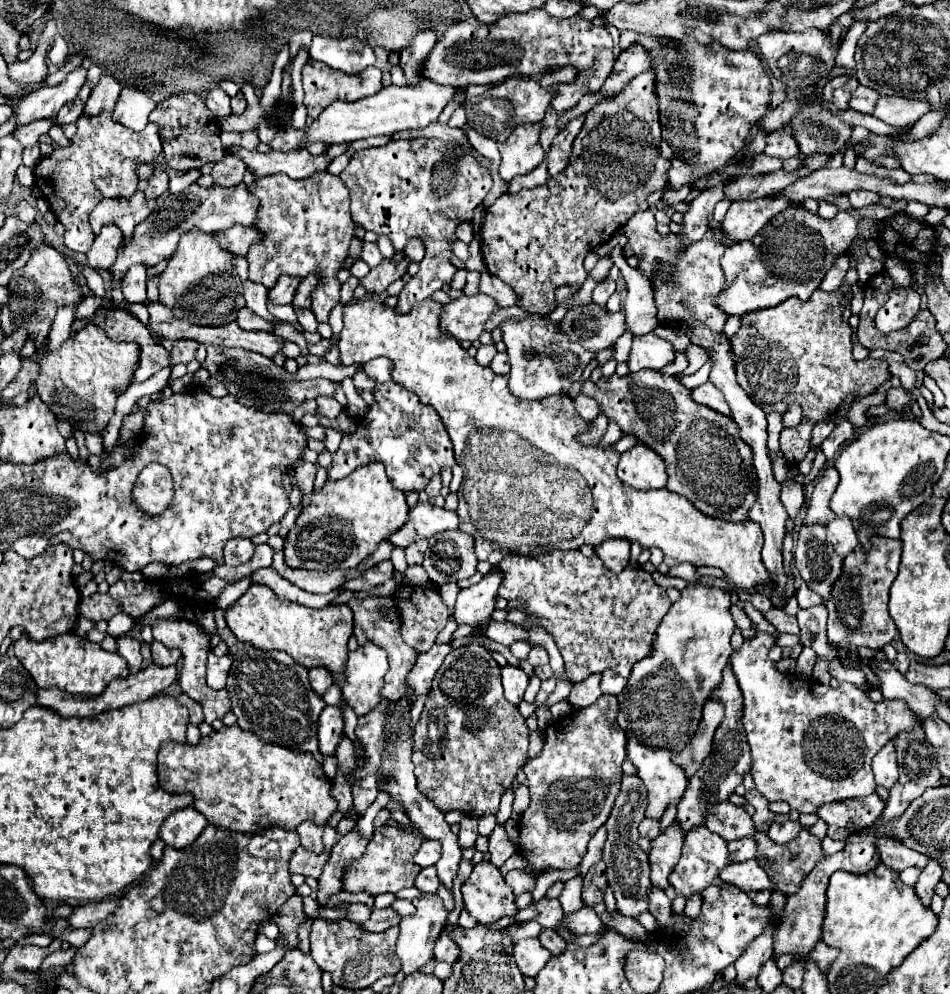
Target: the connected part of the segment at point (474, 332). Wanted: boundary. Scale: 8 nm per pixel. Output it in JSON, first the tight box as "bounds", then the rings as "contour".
{"bounds":[441,294,499,342],"contour":[[[487,294],[461,296],[445,306],[441,328],[459,342],[473,342],[481,336],[481,332],[485,332],[485,324],[495,310],[499,310],[499,306]]]}

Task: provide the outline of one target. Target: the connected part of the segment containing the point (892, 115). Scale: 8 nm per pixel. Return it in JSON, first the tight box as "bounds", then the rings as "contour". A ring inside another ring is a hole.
{"bounds":[873,96,931,128],"contour":[[[881,96],[881,100],[877,100],[877,108],[873,116],[891,124],[893,128],[905,128],[905,126],[913,126],[929,110],[931,110],[931,104],[927,100]]]}

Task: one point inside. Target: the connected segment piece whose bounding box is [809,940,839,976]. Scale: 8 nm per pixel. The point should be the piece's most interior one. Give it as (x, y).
(823, 955)

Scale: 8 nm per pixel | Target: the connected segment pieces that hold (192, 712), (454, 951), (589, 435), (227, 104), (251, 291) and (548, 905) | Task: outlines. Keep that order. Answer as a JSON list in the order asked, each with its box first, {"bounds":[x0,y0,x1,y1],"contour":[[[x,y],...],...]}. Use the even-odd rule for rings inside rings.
[{"bounds":[179,694,203,726],"contour":[[[181,694],[181,696],[179,696],[179,702],[181,702],[183,706],[187,706],[187,708],[189,708],[189,716],[191,716],[191,724],[199,726],[199,724],[203,722],[203,706],[201,706],[199,702],[195,702],[193,698],[189,698],[187,694]]]},{"bounds":[435,934,461,964],"contour":[[[441,934],[437,938],[437,944],[435,944],[435,958],[437,960],[455,964],[459,960],[459,954],[461,954],[461,948],[447,934]]]},{"bounds":[578,414,609,445],"contour":[[[599,414],[599,416],[592,421],[590,428],[578,436],[579,442],[584,445],[595,444],[605,434],[608,424],[609,419]]]},{"bounds":[205,88,233,118],"contour":[[[221,88],[211,90],[211,92],[207,94],[207,98],[205,98],[205,104],[207,104],[207,108],[209,108],[217,118],[223,118],[223,116],[233,114],[233,110],[231,110],[231,98],[229,98]]]},{"bounds":[243,280,276,323],"contour":[[[251,280],[243,282],[243,298],[247,302],[247,308],[275,323],[276,318],[273,314],[269,314],[269,310],[267,310],[267,292],[269,290],[265,286],[257,284],[257,282],[251,282]]]},{"bounds":[483,898,563,931],"contour":[[[543,898],[537,904],[527,906],[525,910],[521,910],[516,916],[503,917],[492,924],[483,925],[483,927],[496,931],[516,921],[535,920],[543,928],[557,928],[557,924],[559,924],[561,918],[563,918],[563,910],[561,910],[559,900],[547,900],[547,898]]]}]

